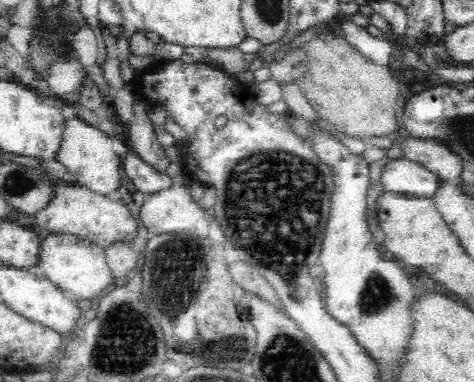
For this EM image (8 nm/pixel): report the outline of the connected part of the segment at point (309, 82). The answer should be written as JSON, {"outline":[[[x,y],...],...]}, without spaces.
{"outline":[[[334,34],[318,36],[303,43],[303,50],[307,52],[307,73],[299,81],[295,81],[295,85],[303,91],[307,101],[313,106],[314,113],[325,119],[329,125],[333,125],[337,133],[353,139],[375,139],[396,132],[397,101],[401,94],[399,82],[390,68],[373,63],[368,57],[361,55],[344,37]]]}

